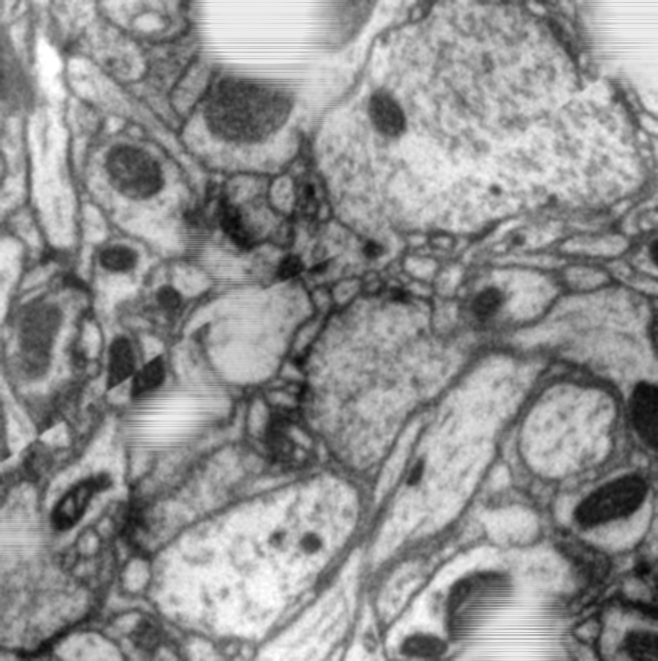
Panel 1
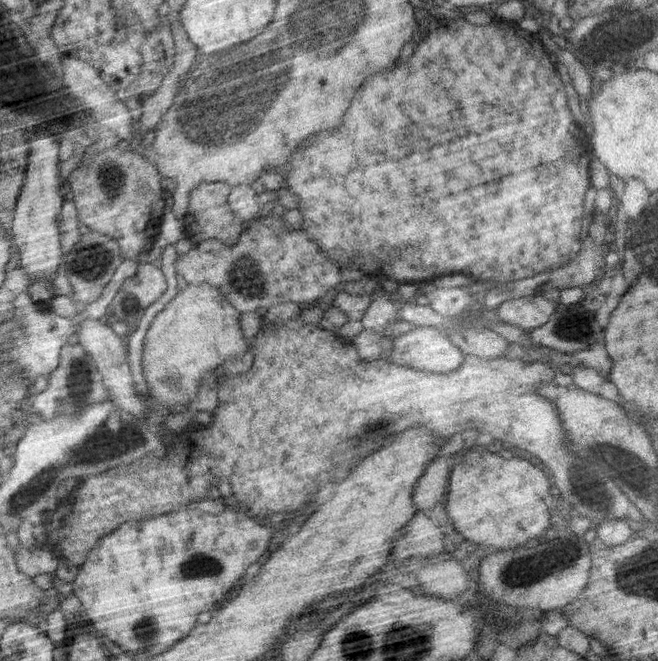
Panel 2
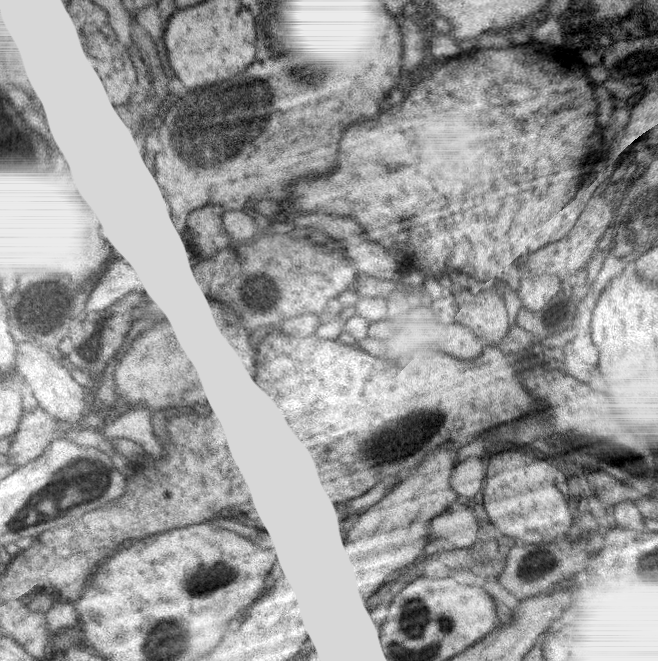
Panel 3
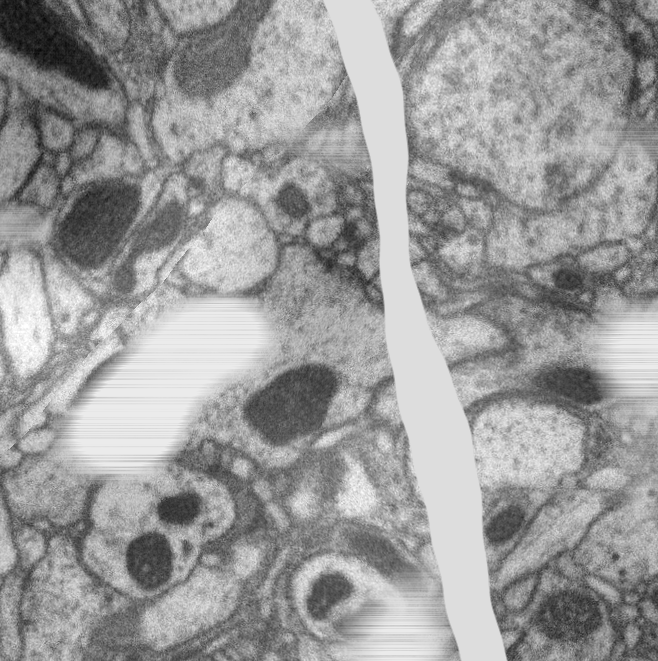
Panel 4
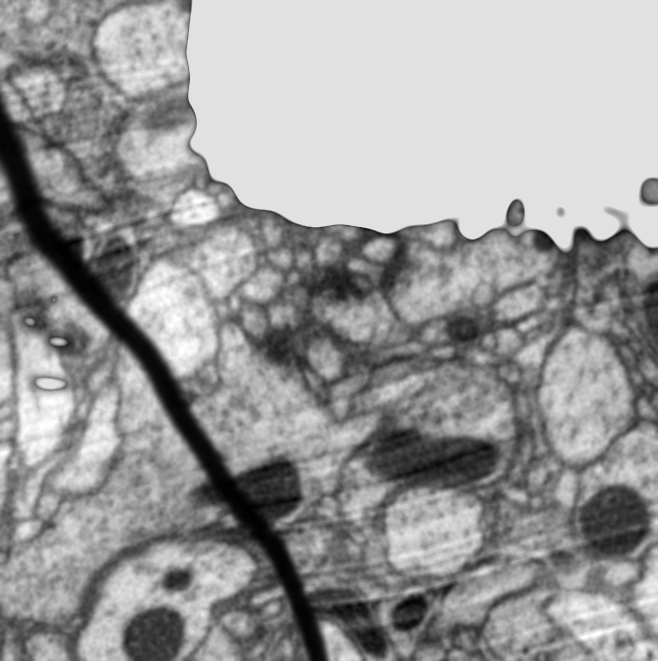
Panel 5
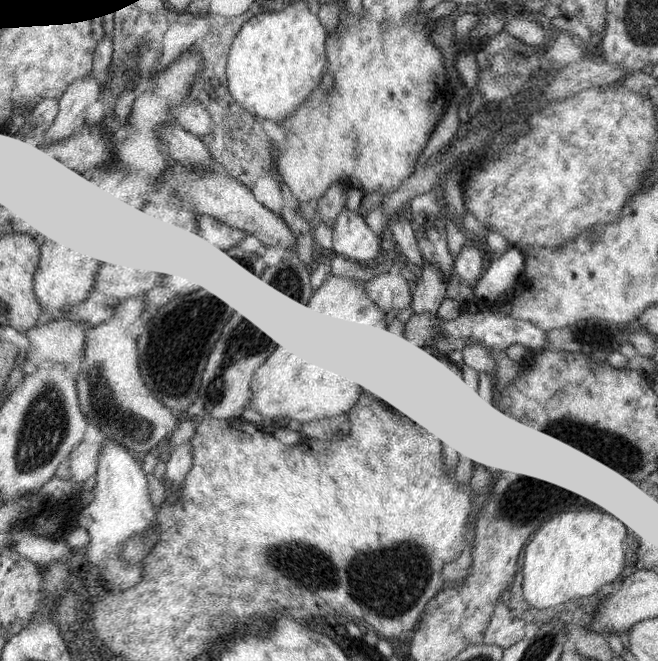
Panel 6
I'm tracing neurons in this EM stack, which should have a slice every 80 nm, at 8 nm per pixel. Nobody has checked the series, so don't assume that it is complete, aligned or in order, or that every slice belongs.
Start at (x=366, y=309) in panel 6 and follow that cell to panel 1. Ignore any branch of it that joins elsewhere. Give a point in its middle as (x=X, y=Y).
(x=251, y=325)

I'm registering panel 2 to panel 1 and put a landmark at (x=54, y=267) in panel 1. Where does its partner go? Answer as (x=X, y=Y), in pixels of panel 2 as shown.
(x=28, y=274)

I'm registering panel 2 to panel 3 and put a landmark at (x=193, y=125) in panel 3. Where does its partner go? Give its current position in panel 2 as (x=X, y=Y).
(x=211, y=97)

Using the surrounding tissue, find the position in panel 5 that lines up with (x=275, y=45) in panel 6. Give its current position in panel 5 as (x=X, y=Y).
(x=155, y=32)

